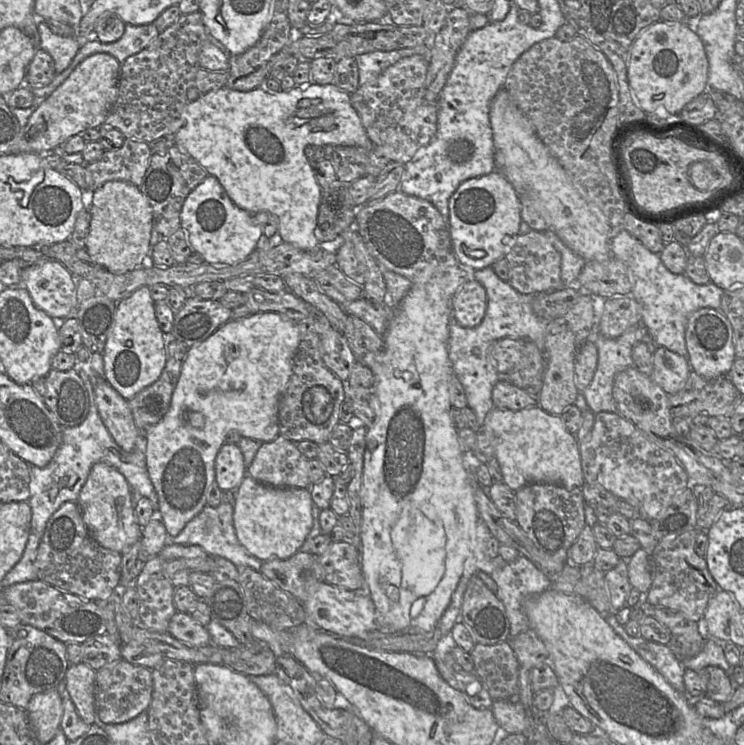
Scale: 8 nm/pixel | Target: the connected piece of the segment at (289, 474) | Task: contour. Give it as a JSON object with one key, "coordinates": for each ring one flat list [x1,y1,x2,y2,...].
{"coordinates":[[278,435,270,442,261,443,247,473,271,487,310,488,308,461,295,442]]}

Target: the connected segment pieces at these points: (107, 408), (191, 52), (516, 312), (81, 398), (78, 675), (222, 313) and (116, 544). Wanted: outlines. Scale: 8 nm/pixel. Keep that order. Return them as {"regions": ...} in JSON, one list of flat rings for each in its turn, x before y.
{"regions":[[[104,380,94,383,94,399,114,441,126,451,141,448,141,439,144,438,134,423,128,400]],[[200,10,180,14,177,20,145,49,129,56,120,65,118,97,107,114,105,124,118,129,125,139,148,144,162,137,173,136,183,125,183,110,189,102,186,92,194,86,195,75,201,68,201,47,207,40,227,51,208,33]],[[491,267,470,272,486,290,486,313,480,325,474,328,460,326,454,315,450,315,448,355,454,375,464,388,468,407,474,411,478,425,484,425,487,413,495,408,492,391,500,379,489,353,490,346,502,338,529,340,535,343,545,356,545,330,551,320,540,318,533,312,532,300,535,294,519,293,508,282,501,280]],[[52,368,46,375,44,402,62,429,80,425,89,411,89,396,78,371]],[[84,663,69,665,66,672,66,690,78,715,88,725,95,722,96,671]],[[188,296,184,306,174,317,173,339,190,348,209,338,231,318,232,311,219,300,204,300]],[[98,462,92,466,78,498,82,519,90,536,100,546,121,554,141,539,142,528,137,523,131,495,132,489,125,477,114,467]]]}

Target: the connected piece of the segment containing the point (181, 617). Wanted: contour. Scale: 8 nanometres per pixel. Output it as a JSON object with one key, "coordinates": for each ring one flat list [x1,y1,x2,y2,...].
{"coordinates":[[176,612,169,623,168,632,190,647,203,647,212,643,206,627,200,625,189,613]]}

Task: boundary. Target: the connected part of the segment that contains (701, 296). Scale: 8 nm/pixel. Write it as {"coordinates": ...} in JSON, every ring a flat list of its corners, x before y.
{"coordinates":[[617,230,610,241,611,256,624,262,632,276,631,296,641,309,640,323,645,326,656,346,687,357,685,329,689,316,701,308,719,309,724,292,712,282,698,285,684,274,671,273,659,254,649,251,626,230]]}

